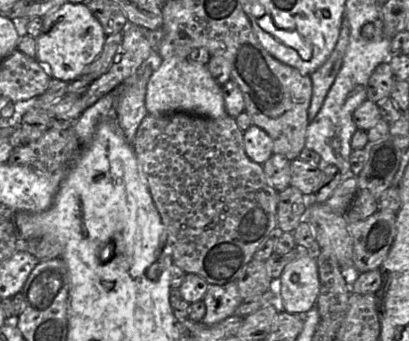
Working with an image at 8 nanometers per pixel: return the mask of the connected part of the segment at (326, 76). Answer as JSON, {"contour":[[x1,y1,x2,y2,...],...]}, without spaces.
{"contour":[[345,16,342,20,340,34,332,53,321,67,310,75,312,82,312,98,308,109,309,123,314,120,321,109,342,66,349,43,349,36,350,25]]}

